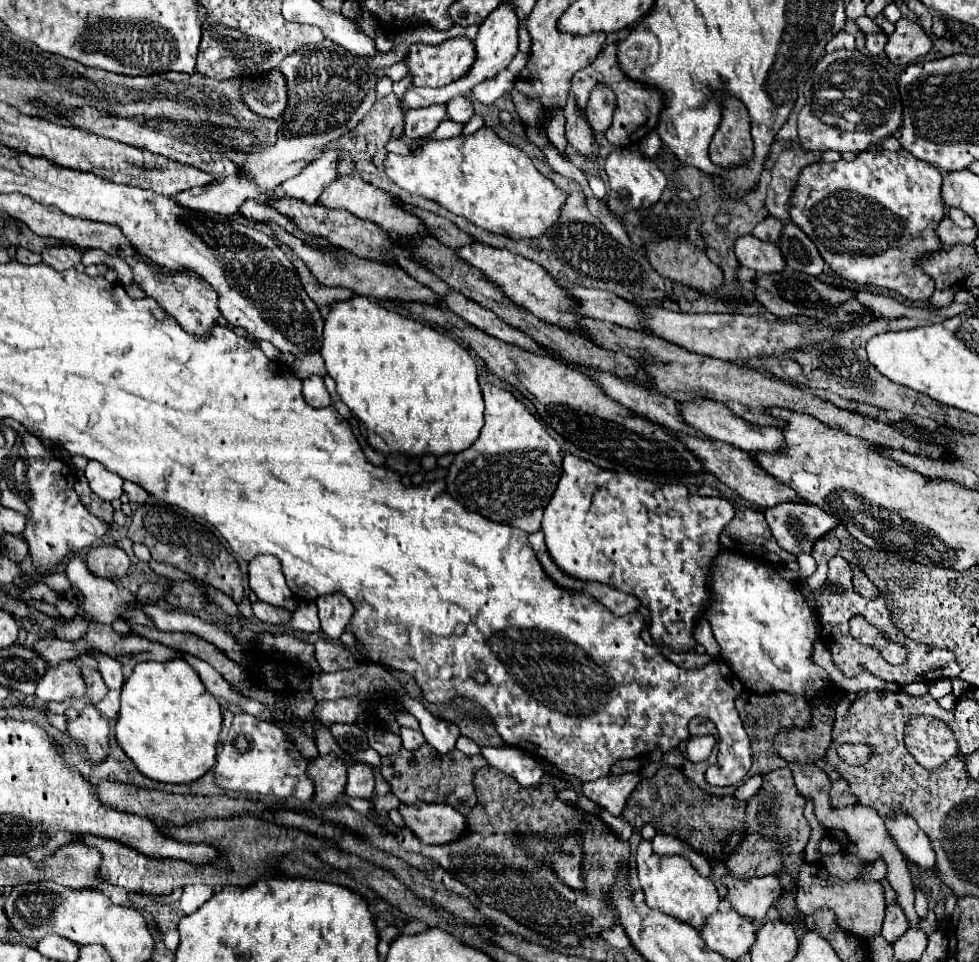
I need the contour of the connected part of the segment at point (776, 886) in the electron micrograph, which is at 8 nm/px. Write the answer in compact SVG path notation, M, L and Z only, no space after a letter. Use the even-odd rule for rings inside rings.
M720 864L714 868L714 876L728 886L726 900L730 902L732 910L750 920L764 920L768 916L768 910L782 894L782 884L774 874L758 878L754 882L734 882L734 878L728 876L726 866Z

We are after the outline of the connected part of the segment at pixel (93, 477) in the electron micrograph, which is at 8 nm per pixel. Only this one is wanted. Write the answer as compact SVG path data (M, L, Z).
M88 462L86 468L86 478L90 482L90 490L100 496L102 500L114 500L120 498L122 494L122 478L110 470L106 470L102 464L98 462Z

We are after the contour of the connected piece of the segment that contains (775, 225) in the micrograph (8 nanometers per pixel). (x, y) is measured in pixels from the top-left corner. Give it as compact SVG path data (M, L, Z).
M764 218L756 228L754 228L754 236L758 240L764 240L764 242L772 242L776 244L780 240L780 234L782 234L782 222L778 222L776 218Z

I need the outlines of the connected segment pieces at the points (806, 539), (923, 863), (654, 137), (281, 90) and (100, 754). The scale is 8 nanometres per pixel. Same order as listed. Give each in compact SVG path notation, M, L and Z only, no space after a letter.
M782 502L780 506L766 508L764 516L766 516L766 522L768 522L778 546L792 552L794 556L800 554L800 552L810 554L812 552L812 542L816 538L820 538L822 534L830 532L838 524L830 514L826 514L824 510L820 510L818 506L808 504L808 502Z
M900 814L896 818L886 820L886 828L894 836L898 848L920 868L932 870L936 864L936 854L932 850L932 844L928 842L928 836L906 818L906 814Z
M652 131L650 134L647 134L639 146L640 150L642 150L646 156L653 158L659 152L662 146L662 141L660 140L656 131Z
M272 70L264 80L254 80L252 86L244 86L244 100L256 114L278 118L286 108L286 80L278 70Z
M92 704L84 706L80 716L68 722L68 734L84 750L90 762L102 762L110 754L110 724Z

